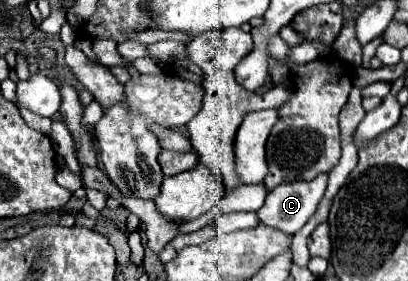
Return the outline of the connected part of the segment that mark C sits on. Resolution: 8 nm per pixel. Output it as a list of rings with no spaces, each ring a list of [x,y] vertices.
[[[318,175],[312,181],[282,183],[268,191],[264,205],[258,209],[258,219],[264,225],[278,227],[284,233],[294,235],[314,215],[324,191],[328,175]]]

